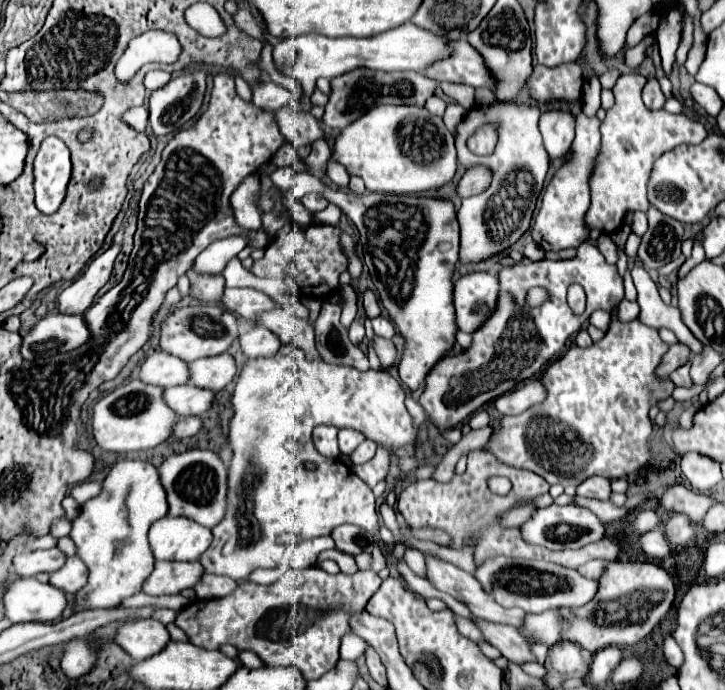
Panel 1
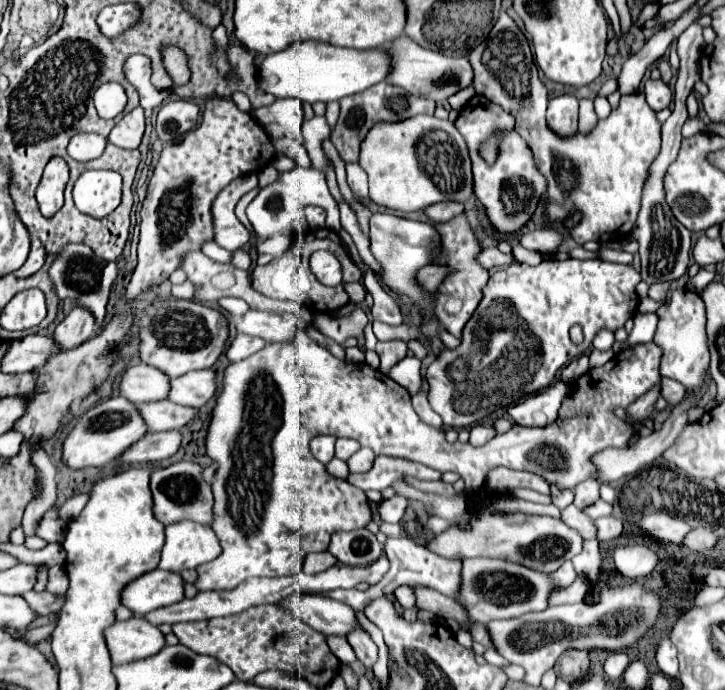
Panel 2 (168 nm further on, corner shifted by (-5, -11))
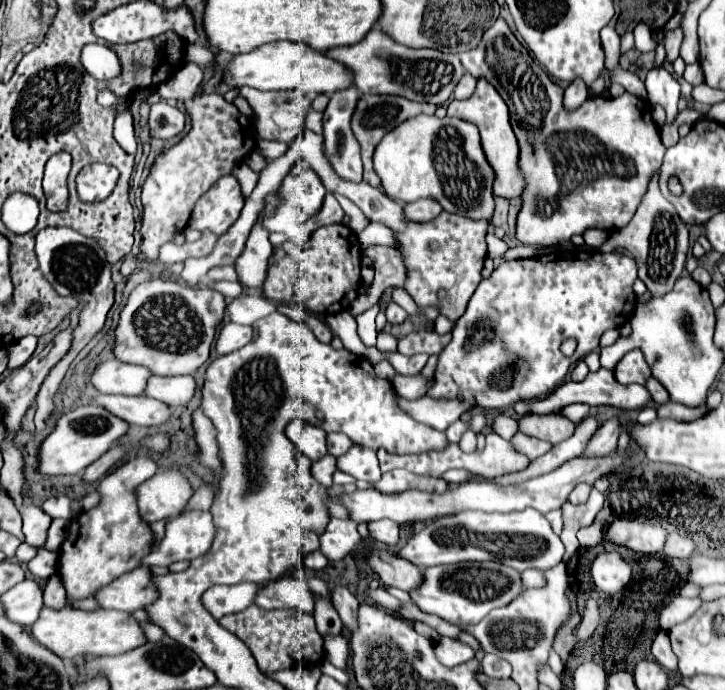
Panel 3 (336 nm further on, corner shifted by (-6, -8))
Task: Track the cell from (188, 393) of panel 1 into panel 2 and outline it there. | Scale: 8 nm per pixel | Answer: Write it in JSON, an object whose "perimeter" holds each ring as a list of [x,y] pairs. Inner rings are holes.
{"perimeter":[[[169,400],[137,404],[137,410],[139,410],[143,422],[147,424],[149,432],[179,430],[191,420],[191,416],[195,416],[193,408],[183,408],[179,404],[171,404]]]}

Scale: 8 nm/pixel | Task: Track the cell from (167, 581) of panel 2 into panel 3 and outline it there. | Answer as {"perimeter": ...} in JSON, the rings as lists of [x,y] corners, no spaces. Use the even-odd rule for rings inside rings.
{"perimeter":[[[138,567],[100,589],[96,599],[102,609],[120,609],[130,613],[144,609],[144,605],[156,601],[156,585],[152,585],[152,577],[154,573],[150,567]]]}

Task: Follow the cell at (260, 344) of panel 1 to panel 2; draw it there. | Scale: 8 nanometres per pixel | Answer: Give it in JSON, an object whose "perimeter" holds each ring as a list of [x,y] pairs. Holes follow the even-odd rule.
{"perimeter":[[[237,334],[237,336],[231,340],[225,356],[227,356],[227,360],[237,362],[237,360],[243,360],[243,358],[255,354],[255,352],[257,352],[259,348],[263,348],[263,346],[265,346],[265,340],[261,340],[261,338],[247,336],[247,334]]]}

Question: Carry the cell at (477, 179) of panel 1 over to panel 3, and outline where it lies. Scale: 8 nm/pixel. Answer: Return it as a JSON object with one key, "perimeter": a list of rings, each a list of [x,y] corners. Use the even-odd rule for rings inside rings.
{"perimeter":[[[420,199],[420,201],[404,205],[404,213],[412,221],[432,221],[440,215],[440,211],[444,211],[442,205],[432,199]]]}

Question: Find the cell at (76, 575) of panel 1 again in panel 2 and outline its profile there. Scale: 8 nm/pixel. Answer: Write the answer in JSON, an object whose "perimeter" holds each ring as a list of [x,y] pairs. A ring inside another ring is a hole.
{"perimeter":[[[35,590],[25,592],[23,598],[27,600],[29,608],[31,608],[37,616],[47,616],[47,614],[53,614],[53,612],[61,610],[63,600],[65,600],[65,598],[57,598],[57,596],[49,594],[49,592],[35,592]]]}

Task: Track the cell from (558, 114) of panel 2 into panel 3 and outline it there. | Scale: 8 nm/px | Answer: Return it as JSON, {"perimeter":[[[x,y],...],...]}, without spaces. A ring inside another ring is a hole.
{"perimeter":[[[572,81],[564,91],[564,107],[568,111],[578,109],[584,103],[584,99],[588,99],[588,87],[582,81]]]}

